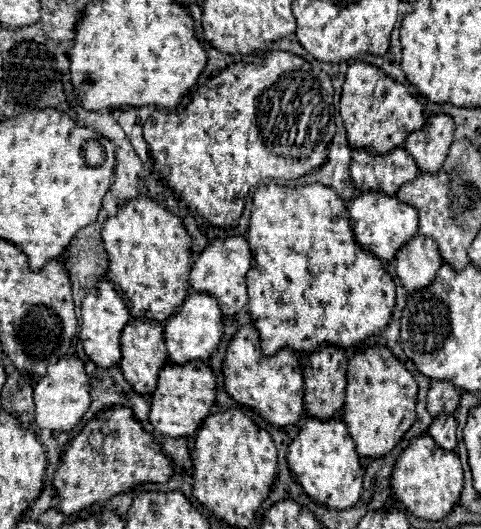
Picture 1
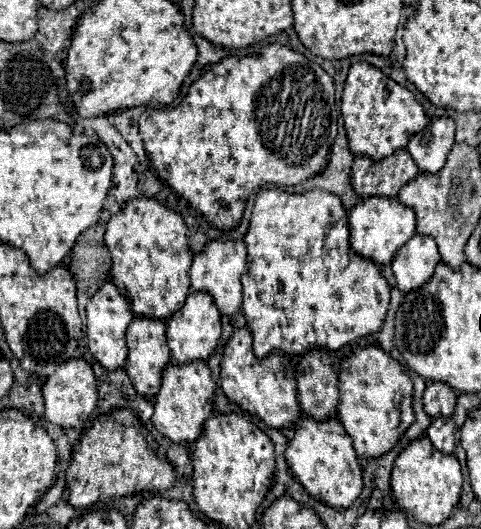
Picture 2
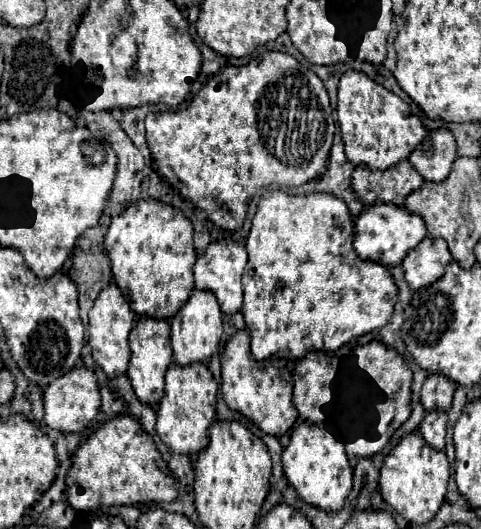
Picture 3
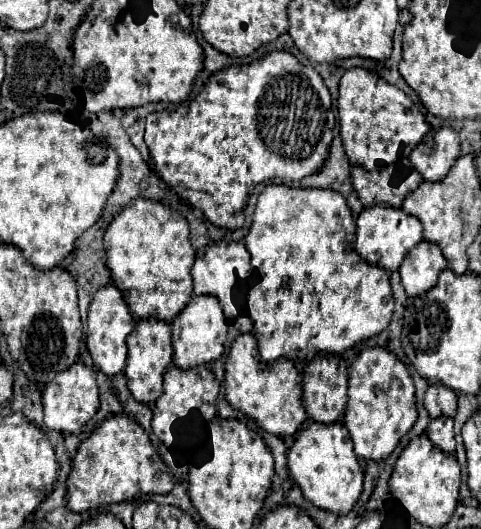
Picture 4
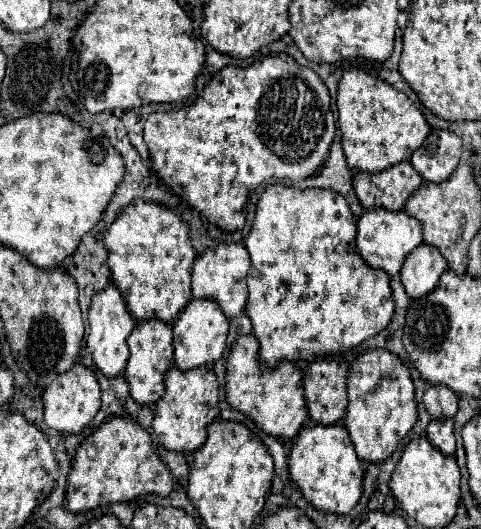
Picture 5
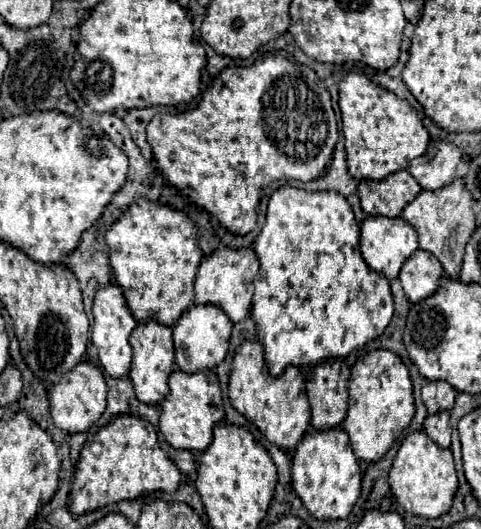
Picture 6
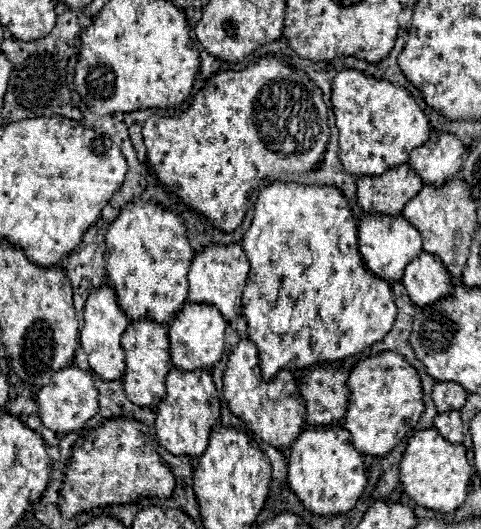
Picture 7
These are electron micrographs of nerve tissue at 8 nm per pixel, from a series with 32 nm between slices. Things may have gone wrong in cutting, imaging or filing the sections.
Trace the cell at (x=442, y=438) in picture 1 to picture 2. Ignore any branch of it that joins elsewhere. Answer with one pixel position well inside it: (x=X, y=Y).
(x=442, y=430)

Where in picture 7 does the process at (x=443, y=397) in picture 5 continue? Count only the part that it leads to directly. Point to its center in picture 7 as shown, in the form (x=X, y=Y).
(x=449, y=396)

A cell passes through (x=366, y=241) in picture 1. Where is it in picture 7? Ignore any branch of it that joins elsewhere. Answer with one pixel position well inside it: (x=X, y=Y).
(x=386, y=245)

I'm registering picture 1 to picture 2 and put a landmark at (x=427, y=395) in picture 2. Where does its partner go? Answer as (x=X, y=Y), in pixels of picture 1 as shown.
(x=432, y=395)

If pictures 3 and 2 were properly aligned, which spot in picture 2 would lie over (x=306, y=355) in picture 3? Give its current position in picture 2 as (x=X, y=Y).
(x=309, y=353)

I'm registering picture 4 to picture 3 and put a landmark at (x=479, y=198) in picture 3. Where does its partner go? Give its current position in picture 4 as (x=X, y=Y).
(x=475, y=196)

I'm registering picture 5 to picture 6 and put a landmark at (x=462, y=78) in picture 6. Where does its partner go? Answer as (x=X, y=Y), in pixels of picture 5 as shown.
(x=457, y=66)

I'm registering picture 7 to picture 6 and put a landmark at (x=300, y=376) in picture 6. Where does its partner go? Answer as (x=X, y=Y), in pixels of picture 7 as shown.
(x=293, y=376)

